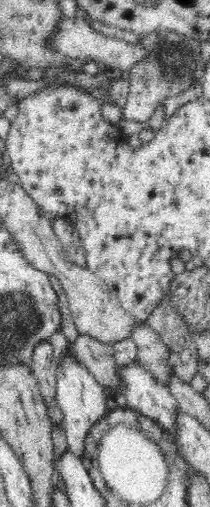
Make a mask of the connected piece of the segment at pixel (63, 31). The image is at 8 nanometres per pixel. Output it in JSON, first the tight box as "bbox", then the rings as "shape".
{"bbox":[51,17,148,73],"shape":[[[64,17],[52,37],[51,46],[55,53],[62,54],[67,58],[80,58],[81,60],[90,58],[95,62],[103,62],[103,64],[107,62],[107,66],[112,66],[115,72],[127,73],[136,62],[141,62],[145,57],[148,57],[148,53],[143,47],[96,32],[91,24],[83,18]]]}

